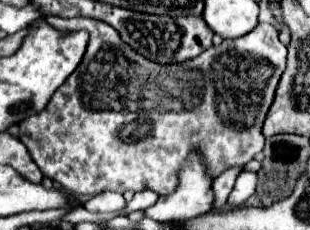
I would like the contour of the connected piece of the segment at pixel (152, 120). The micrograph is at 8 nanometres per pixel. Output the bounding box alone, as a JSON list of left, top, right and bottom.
[18,16,286,196]

